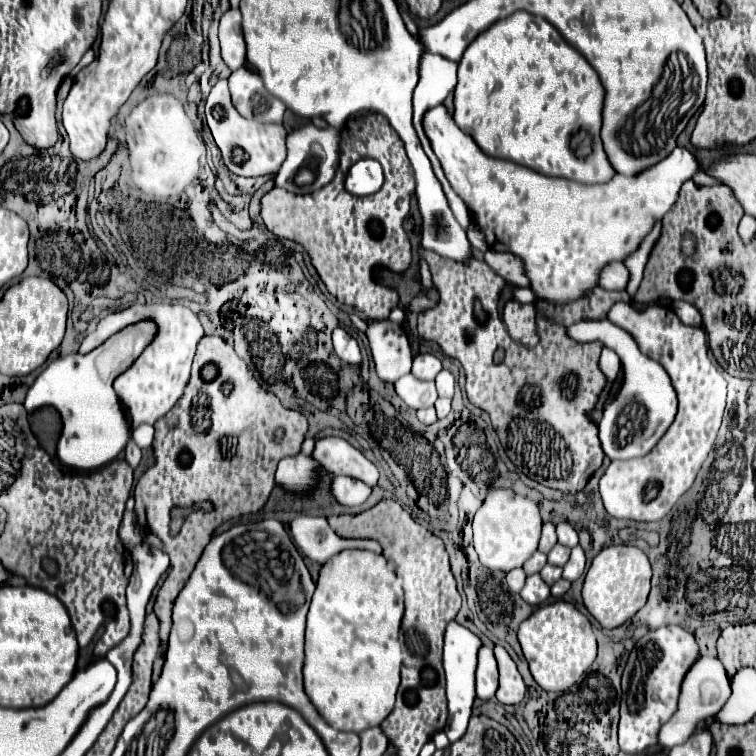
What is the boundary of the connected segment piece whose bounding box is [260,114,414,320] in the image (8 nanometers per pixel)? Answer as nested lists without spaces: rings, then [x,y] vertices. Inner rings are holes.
[[[364,114],[348,120],[340,130],[340,162],[330,184],[310,194],[294,194],[274,186],[260,200],[260,216],[272,234],[306,248],[332,296],[358,308],[370,320],[384,320],[398,306],[398,292],[380,280],[380,272],[404,272],[412,260],[412,246],[402,228],[410,210],[412,192],[414,176],[402,140],[384,116]],[[362,158],[378,160],[386,180],[376,194],[360,198],[346,192],[344,178],[350,166]]]

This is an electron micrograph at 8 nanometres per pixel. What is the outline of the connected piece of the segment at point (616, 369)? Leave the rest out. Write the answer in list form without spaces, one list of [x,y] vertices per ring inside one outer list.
[[[604,347],[601,352],[599,366],[610,383],[616,380],[621,370],[621,362],[618,355],[607,347]]]

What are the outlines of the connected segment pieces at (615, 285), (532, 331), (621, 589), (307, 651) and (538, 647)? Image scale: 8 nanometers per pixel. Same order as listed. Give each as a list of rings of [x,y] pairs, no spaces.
[[[622,262],[606,264],[598,278],[598,286],[604,290],[624,290],[626,282],[628,282],[628,270]]]
[[[506,302],[504,304],[504,324],[508,328],[508,334],[512,340],[524,344],[524,346],[536,346],[538,344],[538,330],[534,324],[534,304],[520,304],[520,302]]]
[[[628,544],[608,546],[600,550],[600,554],[592,560],[592,566],[584,578],[584,606],[600,622],[602,628],[618,628],[646,604],[650,592],[650,576],[650,562],[640,548]]]
[[[344,550],[322,566],[306,622],[302,672],[304,690],[310,702],[332,728],[340,732],[362,732],[380,726],[394,708],[402,666],[398,640],[402,612],[402,588],[394,568],[384,556],[368,550]]]
[[[566,600],[538,606],[520,624],[518,640],[536,684],[546,692],[568,692],[580,684],[596,658],[596,638],[588,618]]]

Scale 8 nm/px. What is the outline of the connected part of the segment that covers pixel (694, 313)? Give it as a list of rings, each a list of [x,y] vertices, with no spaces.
[[[676,302],[676,314],[688,326],[702,326],[698,310],[692,304],[688,304],[688,302]]]

